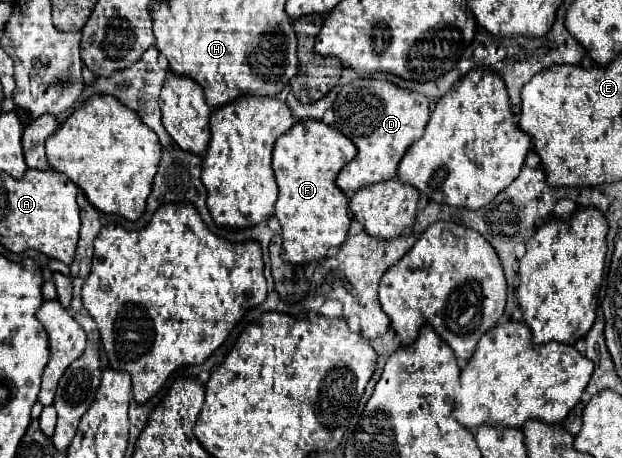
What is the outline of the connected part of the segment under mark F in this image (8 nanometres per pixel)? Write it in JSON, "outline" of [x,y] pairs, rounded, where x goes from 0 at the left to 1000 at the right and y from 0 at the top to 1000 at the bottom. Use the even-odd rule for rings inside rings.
{"outline":[[[479,264],[466,286],[450,295],[441,312],[437,330],[437,369],[444,382],[444,400],[450,413],[447,439],[444,439],[444,474],[453,491],[453,566],[469,579],[492,579],[502,570],[514,570],[524,561],[527,548],[543,544],[556,517],[563,496],[563,461],[559,461],[559,434],[556,426],[540,408],[540,386],[566,347],[572,343],[572,317],[550,295],[543,282],[518,269],[518,264]]]}

